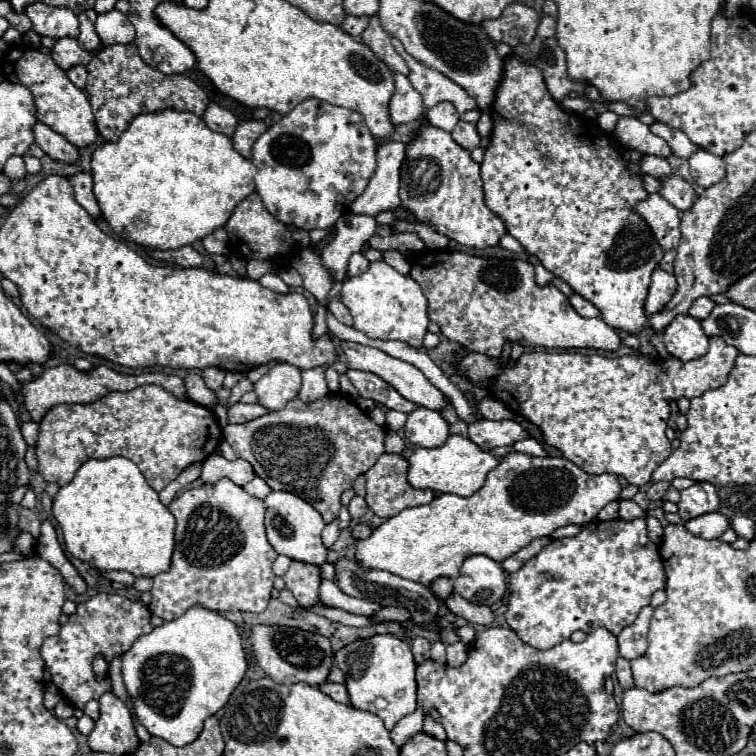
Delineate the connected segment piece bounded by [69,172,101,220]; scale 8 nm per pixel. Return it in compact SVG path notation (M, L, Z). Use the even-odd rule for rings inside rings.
M81 172L81 174L75 174L69 178L69 182L73 184L75 188L75 200L97 220L101 218L101 208L97 204L97 198L93 194L93 178L91 174L87 172Z

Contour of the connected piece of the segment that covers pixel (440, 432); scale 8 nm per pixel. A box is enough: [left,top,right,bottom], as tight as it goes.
[405,408,449,448]

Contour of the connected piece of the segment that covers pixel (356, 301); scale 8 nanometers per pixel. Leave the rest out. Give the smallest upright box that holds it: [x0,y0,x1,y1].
[341,262,429,348]

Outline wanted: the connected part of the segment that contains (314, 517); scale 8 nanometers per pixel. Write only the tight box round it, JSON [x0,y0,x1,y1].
[265,492,329,566]

